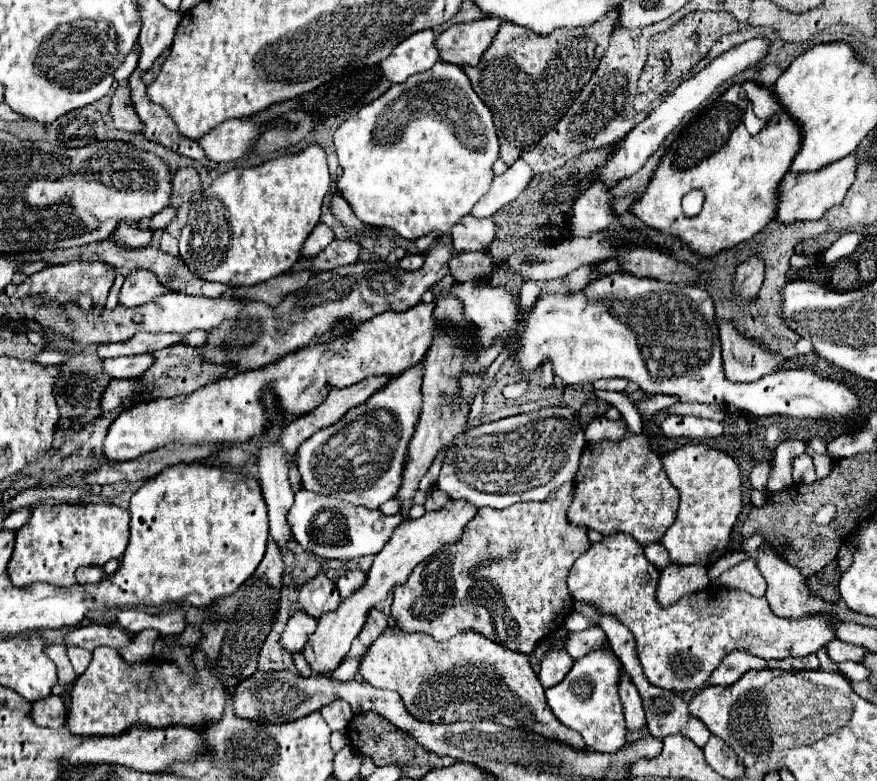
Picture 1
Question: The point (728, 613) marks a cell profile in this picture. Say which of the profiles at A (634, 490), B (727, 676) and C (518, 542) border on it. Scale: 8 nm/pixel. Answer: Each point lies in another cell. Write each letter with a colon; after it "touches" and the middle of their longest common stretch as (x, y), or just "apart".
A: touches (627, 534)
B: touches (731, 652)
C: touches (570, 570)

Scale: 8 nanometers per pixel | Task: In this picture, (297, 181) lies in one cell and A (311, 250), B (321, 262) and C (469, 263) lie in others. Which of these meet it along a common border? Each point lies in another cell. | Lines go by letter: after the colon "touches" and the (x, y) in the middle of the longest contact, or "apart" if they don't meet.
A: touches (307, 239)
B: touches (295, 264)
C: apart

